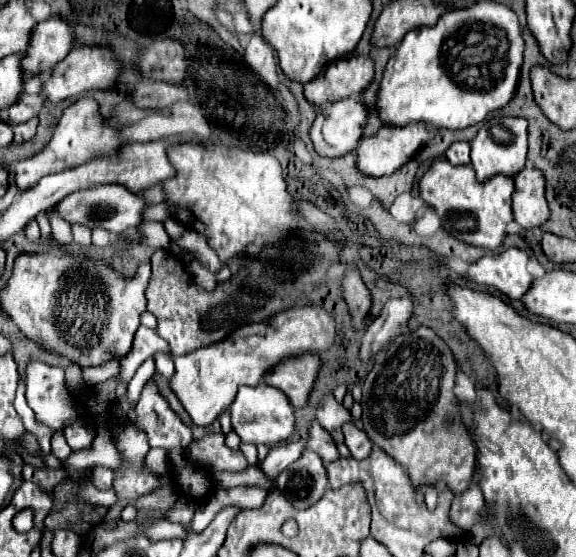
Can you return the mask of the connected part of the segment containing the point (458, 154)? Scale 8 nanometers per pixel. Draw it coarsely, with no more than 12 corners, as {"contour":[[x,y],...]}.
{"contour":[[453,143],[447,157],[453,165],[469,165],[469,143]]}

